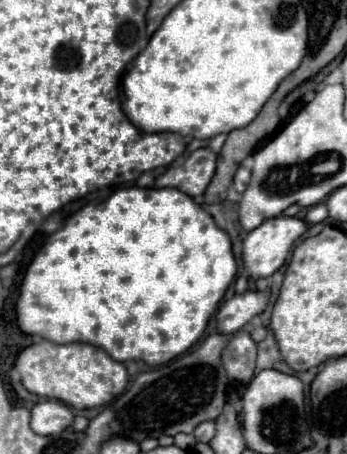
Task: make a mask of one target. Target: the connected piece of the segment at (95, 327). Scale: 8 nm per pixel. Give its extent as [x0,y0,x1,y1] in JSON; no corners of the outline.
[16,187,238,367]

